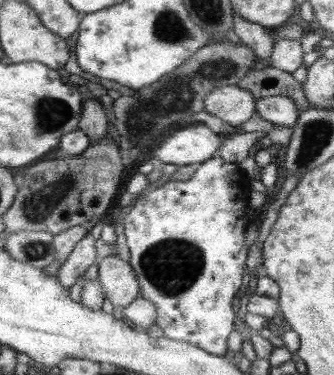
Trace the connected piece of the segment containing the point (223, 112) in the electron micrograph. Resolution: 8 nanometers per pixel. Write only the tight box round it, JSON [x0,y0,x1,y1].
[204,86,256,126]

